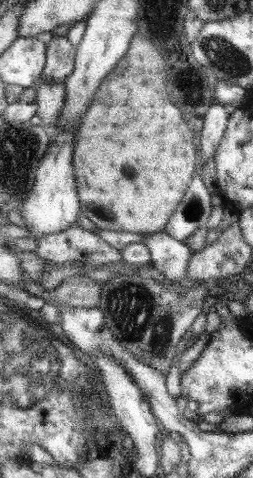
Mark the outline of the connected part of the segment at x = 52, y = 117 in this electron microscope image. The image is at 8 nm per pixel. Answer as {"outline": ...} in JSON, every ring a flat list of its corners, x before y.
{"outline":[[41,82,38,85,38,116,45,127,56,127,65,105,67,86,65,82]]}

